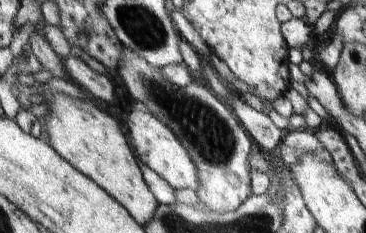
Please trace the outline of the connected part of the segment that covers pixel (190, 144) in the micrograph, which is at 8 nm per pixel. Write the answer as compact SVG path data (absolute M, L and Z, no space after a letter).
M123 44L122 57L118 66L118 74L122 78L128 92L143 107L160 118L177 135L176 137L186 146L191 158L196 163L198 172L197 192L200 200L218 213L236 211L252 194L252 176L250 158L254 140L236 116L232 108L227 108L215 94L199 83L191 83L188 87L177 86L171 82L162 68L152 65L148 58L140 55L135 49Z

